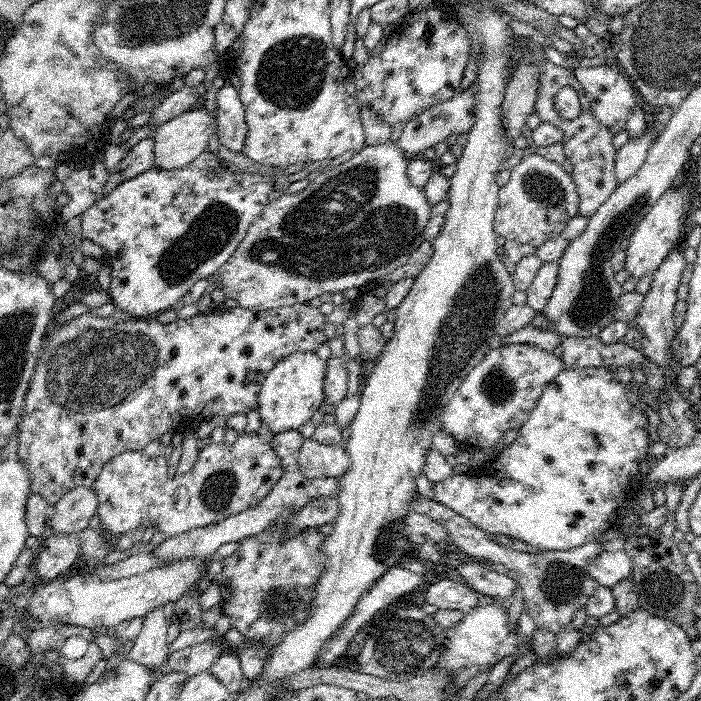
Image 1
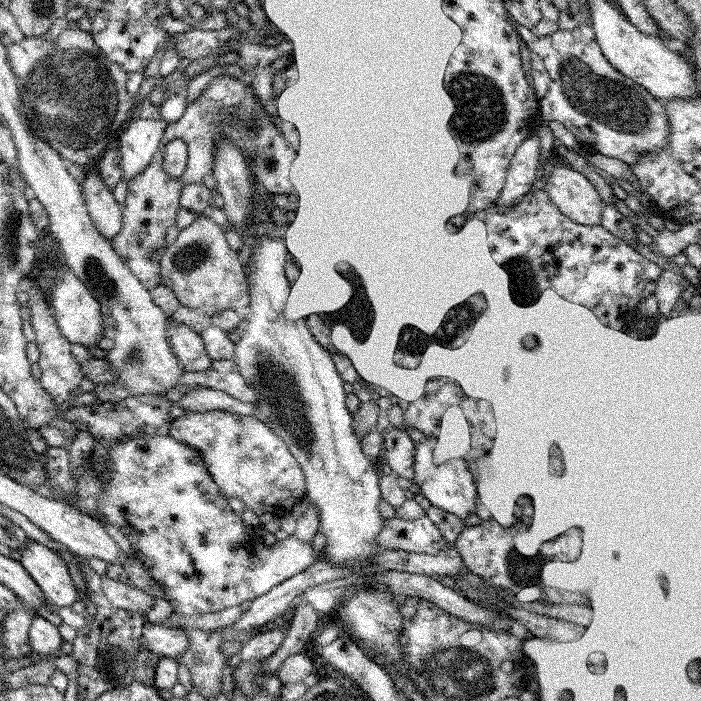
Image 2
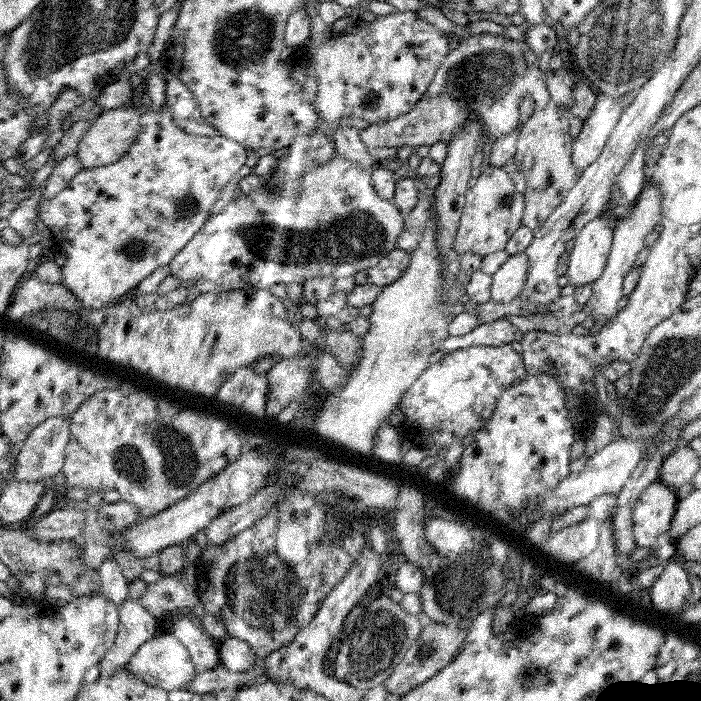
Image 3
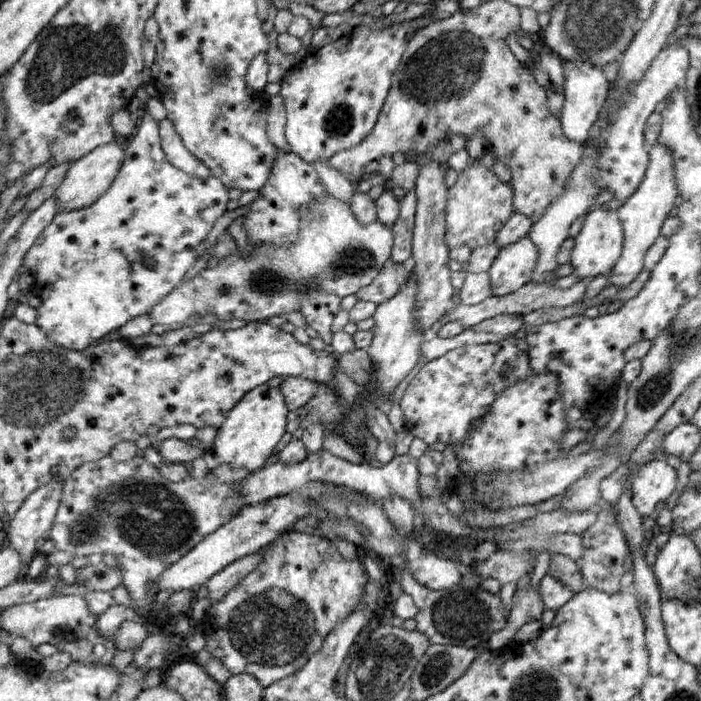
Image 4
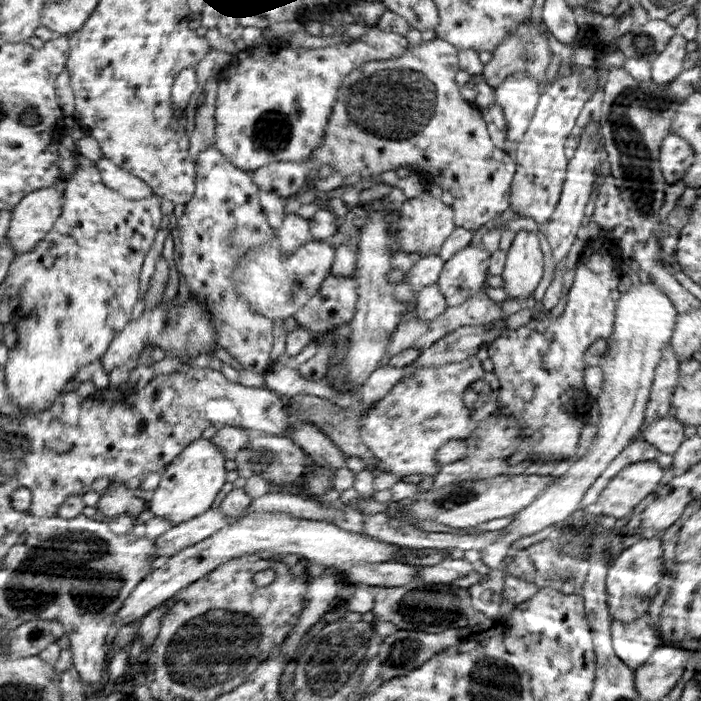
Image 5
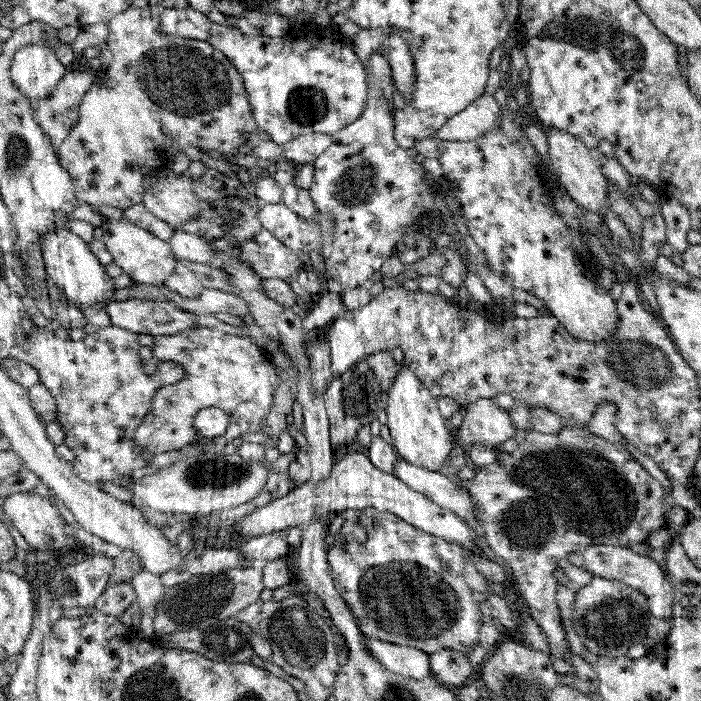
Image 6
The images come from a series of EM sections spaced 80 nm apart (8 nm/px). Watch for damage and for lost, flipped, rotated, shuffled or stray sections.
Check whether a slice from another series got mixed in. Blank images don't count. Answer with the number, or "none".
none

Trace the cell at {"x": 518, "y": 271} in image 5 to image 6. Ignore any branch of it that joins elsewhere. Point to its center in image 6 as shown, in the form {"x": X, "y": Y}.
{"x": 78, "y": 275}

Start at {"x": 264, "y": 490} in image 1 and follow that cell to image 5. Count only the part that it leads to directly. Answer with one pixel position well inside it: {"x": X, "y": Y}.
{"x": 70, "y": 569}

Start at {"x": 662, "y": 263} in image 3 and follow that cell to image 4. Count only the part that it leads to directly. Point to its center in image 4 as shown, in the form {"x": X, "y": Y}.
{"x": 589, "y": 353}

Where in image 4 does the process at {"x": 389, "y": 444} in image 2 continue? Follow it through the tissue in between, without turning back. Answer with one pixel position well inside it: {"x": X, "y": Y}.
{"x": 300, "y": 393}

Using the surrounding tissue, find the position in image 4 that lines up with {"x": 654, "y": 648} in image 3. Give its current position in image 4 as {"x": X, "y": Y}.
{"x": 640, "y": 672}

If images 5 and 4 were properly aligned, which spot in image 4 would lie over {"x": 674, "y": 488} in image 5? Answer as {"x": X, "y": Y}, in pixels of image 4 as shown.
{"x": 691, "y": 492}

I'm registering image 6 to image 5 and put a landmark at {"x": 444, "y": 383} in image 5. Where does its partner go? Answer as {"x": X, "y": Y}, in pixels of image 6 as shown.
{"x": 198, "y": 352}

